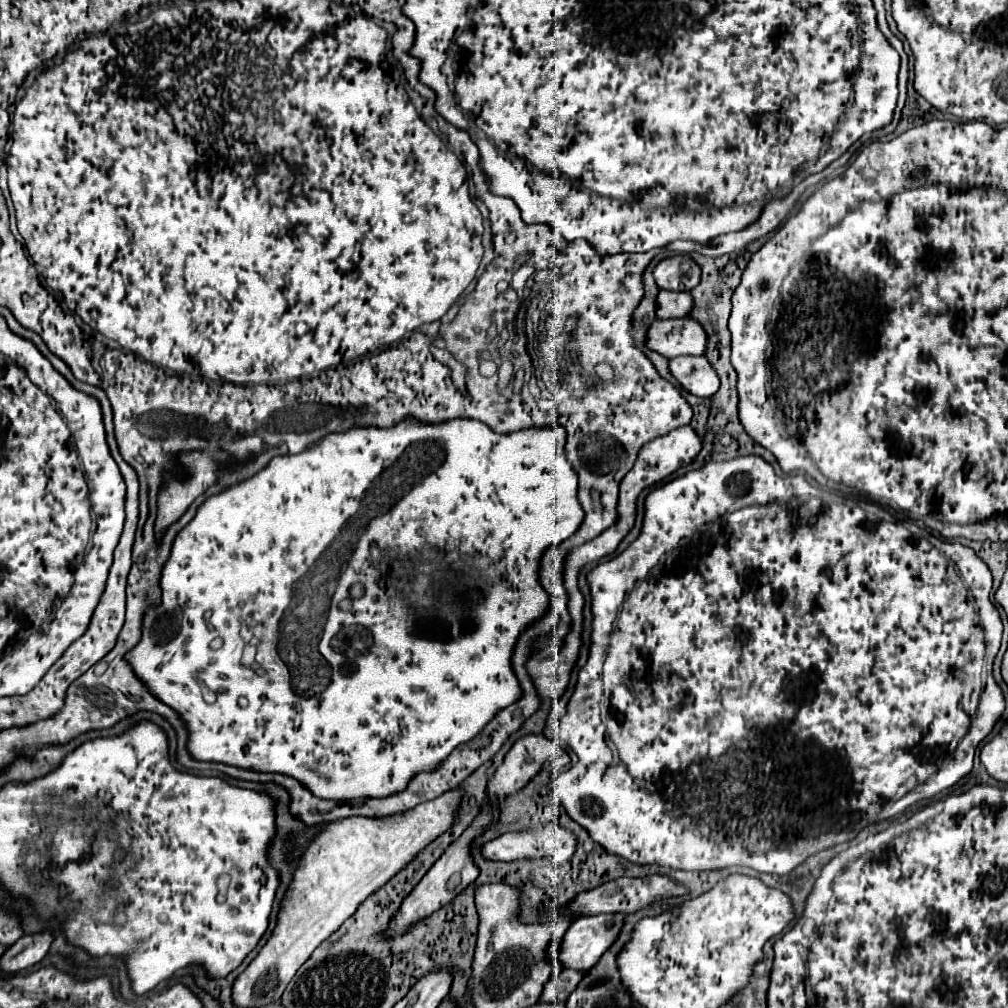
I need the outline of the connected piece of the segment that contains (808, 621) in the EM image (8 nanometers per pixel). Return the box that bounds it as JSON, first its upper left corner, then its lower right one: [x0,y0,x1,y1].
[551,455,1005,875]

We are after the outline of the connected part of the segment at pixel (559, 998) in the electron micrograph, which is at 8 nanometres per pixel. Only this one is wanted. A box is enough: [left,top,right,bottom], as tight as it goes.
[539,969,585,1003]

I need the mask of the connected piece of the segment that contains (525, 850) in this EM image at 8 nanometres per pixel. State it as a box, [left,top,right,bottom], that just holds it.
[481,823,575,865]

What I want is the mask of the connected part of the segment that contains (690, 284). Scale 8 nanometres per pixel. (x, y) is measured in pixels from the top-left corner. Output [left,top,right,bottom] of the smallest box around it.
[653,255,699,291]

